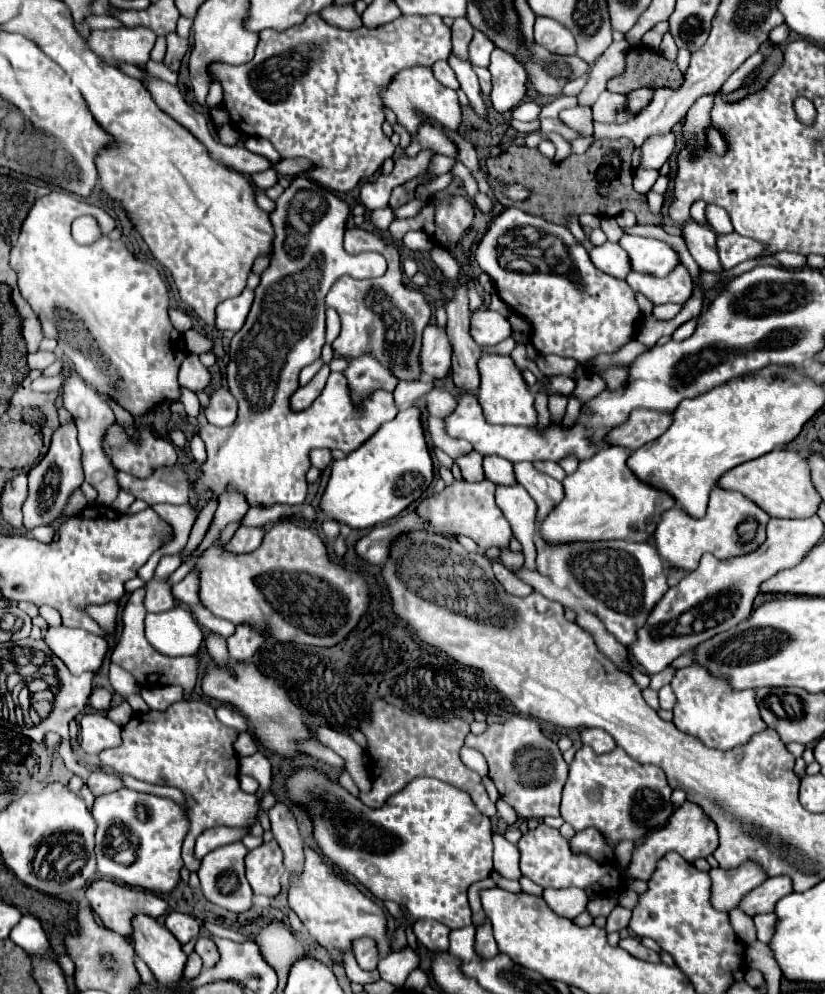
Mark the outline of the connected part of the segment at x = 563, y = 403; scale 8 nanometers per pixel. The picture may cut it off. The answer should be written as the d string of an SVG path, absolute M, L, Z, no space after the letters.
M550 394L548 396L548 408L555 424L561 424L566 412L568 398L566 396Z

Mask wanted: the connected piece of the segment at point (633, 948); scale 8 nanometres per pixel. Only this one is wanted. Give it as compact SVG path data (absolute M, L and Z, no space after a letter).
M629 936L629 938L621 940L619 946L625 948L625 950L629 950L629 954L633 954L633 956L637 956L637 958L641 958L641 960L659 962L659 954L653 952L653 950L649 950L649 948L645 948L637 936Z

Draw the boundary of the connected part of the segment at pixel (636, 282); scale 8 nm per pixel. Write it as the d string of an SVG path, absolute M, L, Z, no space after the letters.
M677 266L677 270L673 270L665 278L653 278L649 274L631 272L627 276L627 284L635 292L643 292L653 304L685 304L693 294L691 274L685 266Z

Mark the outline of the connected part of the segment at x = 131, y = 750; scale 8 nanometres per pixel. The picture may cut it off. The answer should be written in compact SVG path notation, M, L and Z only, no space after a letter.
M181 700L163 712L135 712L123 726L121 736L121 746L99 754L103 768L129 774L149 784L175 786L187 796L191 830L183 844L183 860L190 872L197 872L200 868L201 861L194 856L194 846L195 838L205 828L245 826L257 818L259 808L255 794L247 794L239 788L239 758L233 750L239 732L223 726L211 704Z

